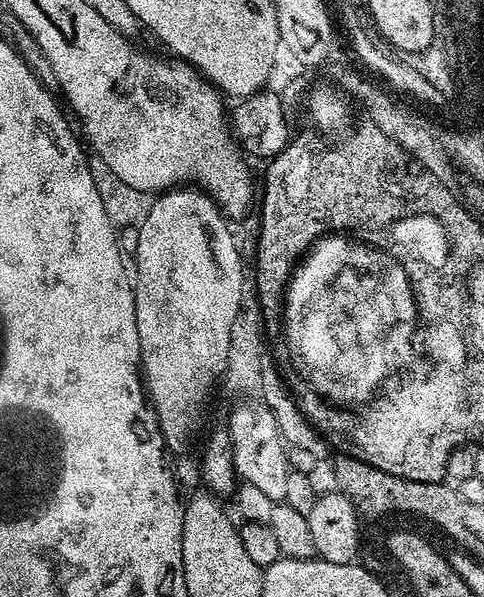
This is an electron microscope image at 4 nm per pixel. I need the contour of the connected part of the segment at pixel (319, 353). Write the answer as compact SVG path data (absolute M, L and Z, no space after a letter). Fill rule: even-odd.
M329 235L321 237L296 266L284 294L282 328L288 345L292 349L292 356L306 374L308 384L329 402L339 403L344 407L356 407L361 403L371 402L374 397L372 392L387 379L388 373L394 372L399 365L407 363L408 356L412 353L412 336L416 333L416 313L418 314L418 302L415 293L412 292L412 285L408 282L403 266L391 254L348 235Z

